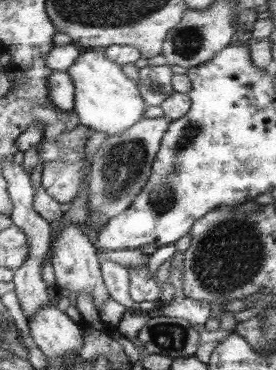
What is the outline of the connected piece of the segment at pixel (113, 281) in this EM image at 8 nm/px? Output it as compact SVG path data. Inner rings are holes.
M106 260L104 262L104 284L108 285L108 294L127 308L128 312L138 309L141 312L154 311L159 307L154 301L136 302L129 295L130 277L126 267Z

